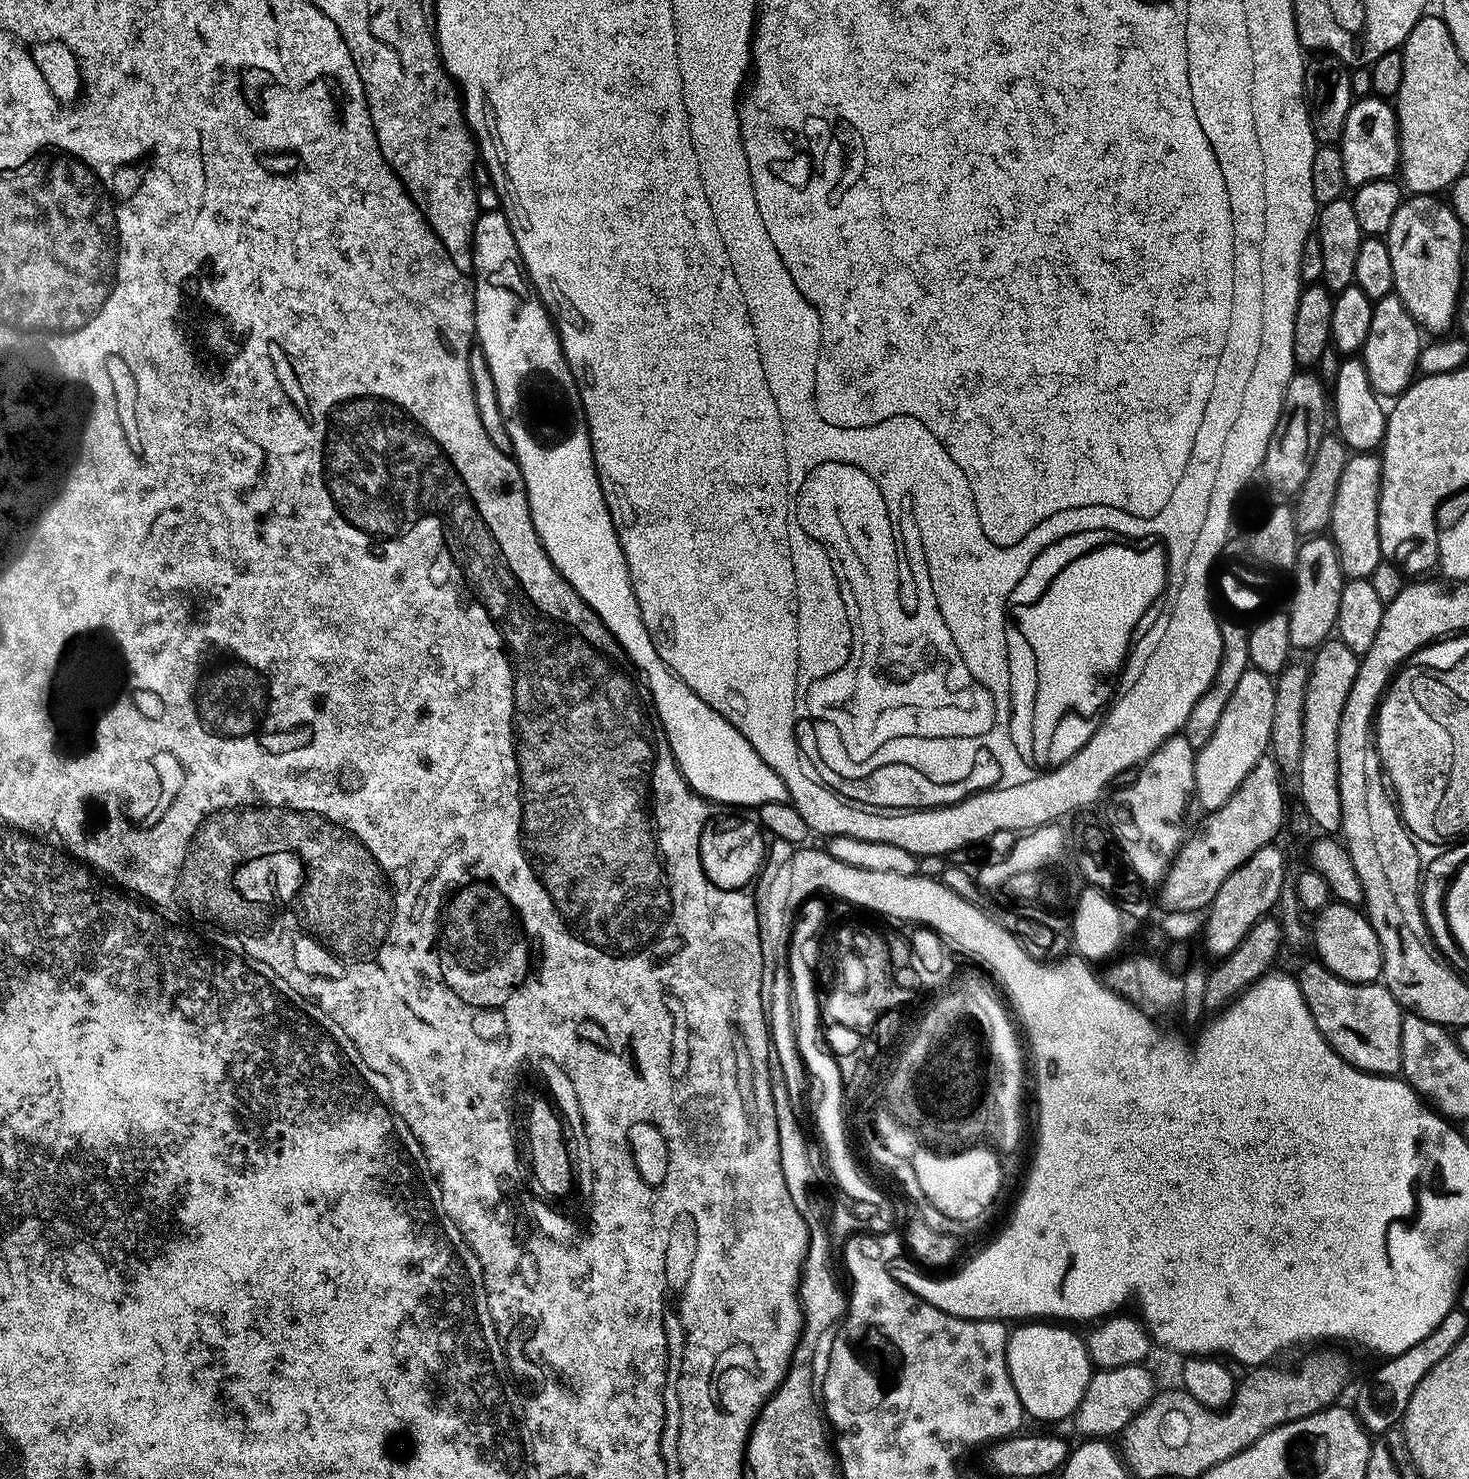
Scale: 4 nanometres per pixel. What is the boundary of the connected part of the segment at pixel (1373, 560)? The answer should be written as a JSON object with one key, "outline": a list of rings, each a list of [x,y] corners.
{"outline":[[[1370,452],[1349,455],[1348,465],[1338,486],[1338,499],[1334,501],[1334,518],[1330,539],[1336,545],[1340,565],[1348,580],[1370,580],[1384,560],[1378,518],[1380,517],[1380,487],[1384,477],[1384,461]]]}

